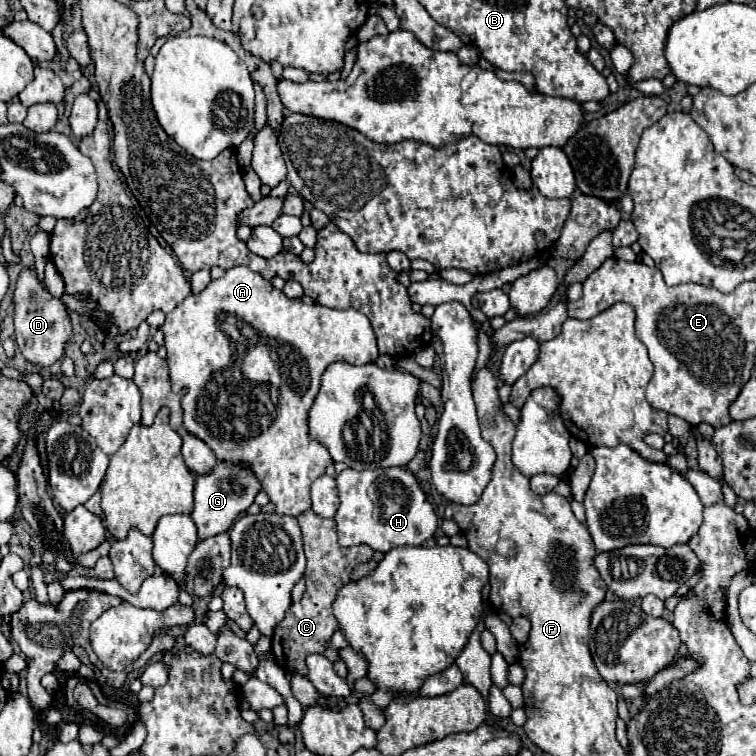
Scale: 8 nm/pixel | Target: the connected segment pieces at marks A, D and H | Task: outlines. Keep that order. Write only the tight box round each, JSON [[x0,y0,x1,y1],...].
[[161,266,379,516],[15,270,71,366],[335,468,439,552]]

